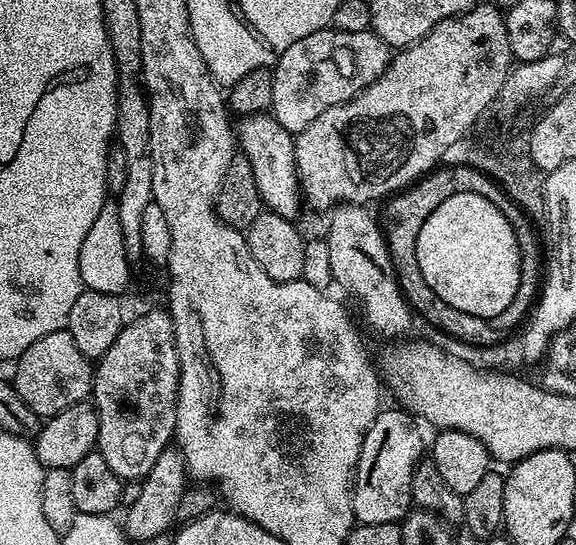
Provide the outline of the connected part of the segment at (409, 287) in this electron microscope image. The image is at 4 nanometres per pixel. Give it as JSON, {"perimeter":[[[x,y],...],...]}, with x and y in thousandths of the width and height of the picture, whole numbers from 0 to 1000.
{"perimeter":[[[759,305],[741,321],[724,328],[720,336],[703,343],[701,349],[686,352],[665,374],[665,378],[668,376],[667,396],[661,393],[656,402],[660,415],[667,418],[667,440],[674,446],[677,479],[688,475],[684,494],[694,490],[694,499],[688,503],[694,536],[700,538],[703,549],[715,541],[714,549],[708,550],[710,563],[726,560],[733,549],[733,501],[726,494],[726,483],[719,483],[726,428],[733,422],[740,398],[747,398],[747,391],[753,391],[753,383],[760,383],[760,376],[767,376],[767,369],[774,369],[771,358],[788,361],[788,354],[830,354],[840,358],[844,369],[865,376],[865,383],[872,383],[878,406],[885,406],[885,413],[892,420],[899,457],[910,453],[910,468],[903,473],[903,490],[941,490],[941,439],[939,433],[938,439],[931,433],[931,424],[924,418],[929,417],[925,404],[917,400],[917,393],[899,376],[892,376],[892,369],[885,369],[885,361],[878,361],[872,345],[851,323],[840,319],[832,305],[771,305]]]}

